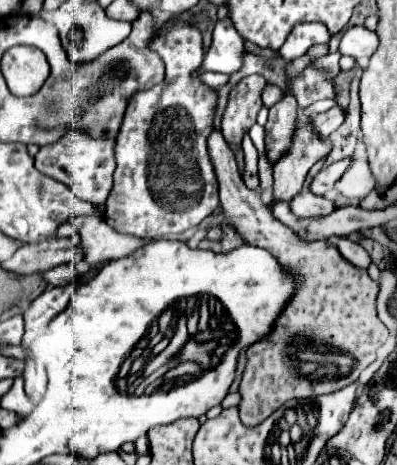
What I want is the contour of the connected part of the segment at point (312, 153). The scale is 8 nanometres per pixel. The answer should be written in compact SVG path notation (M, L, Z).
M311 119L305 123L299 121L299 131L295 131L295 139L291 139L291 147L287 155L273 165L273 203L291 201L303 187L303 181L309 169L323 157L331 153L331 143L319 139L315 131L311 131Z

